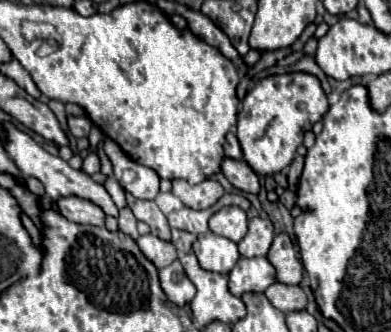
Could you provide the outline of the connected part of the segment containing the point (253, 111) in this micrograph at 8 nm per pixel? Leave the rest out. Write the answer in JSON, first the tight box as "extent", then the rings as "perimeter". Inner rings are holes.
{"extent":[237,73,327,177],"perimeter":[[[309,73],[271,75],[261,79],[251,91],[247,91],[239,111],[237,139],[241,143],[243,161],[259,177],[279,173],[291,163],[297,147],[303,143],[303,133],[309,131],[327,109],[327,95],[323,93],[319,79]]]}

